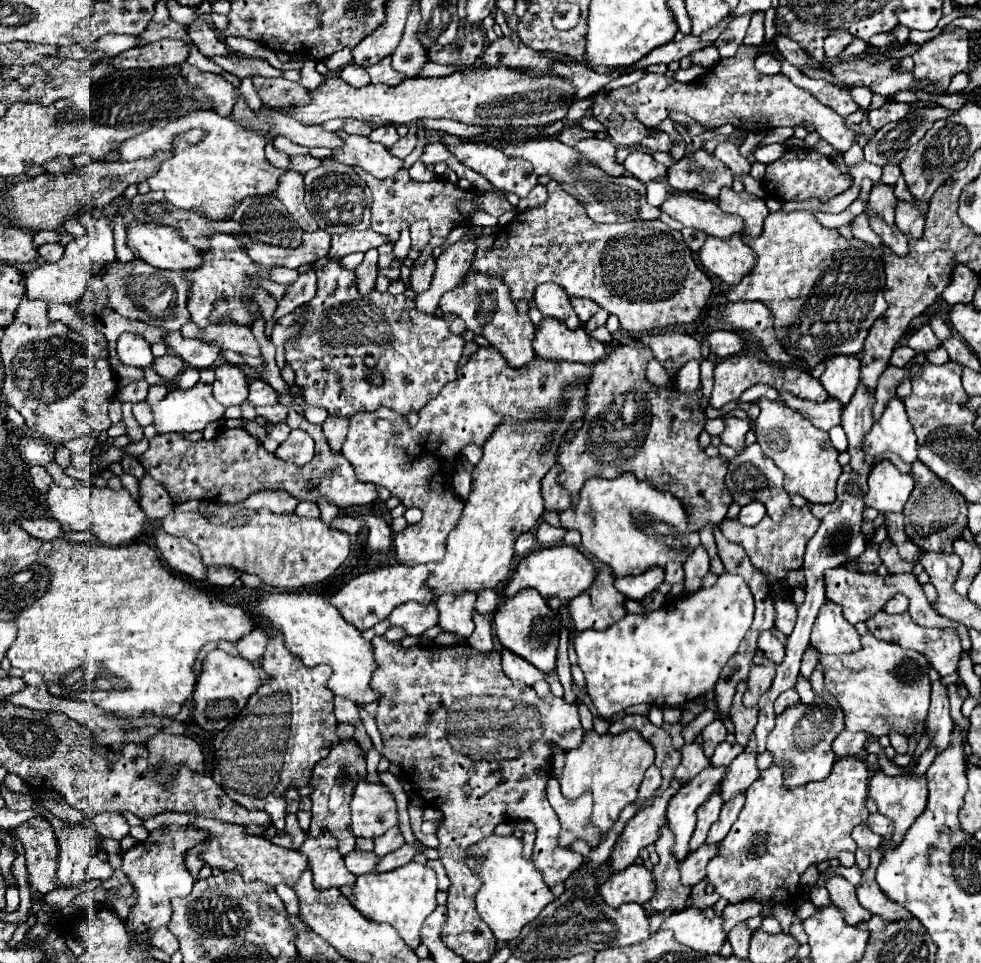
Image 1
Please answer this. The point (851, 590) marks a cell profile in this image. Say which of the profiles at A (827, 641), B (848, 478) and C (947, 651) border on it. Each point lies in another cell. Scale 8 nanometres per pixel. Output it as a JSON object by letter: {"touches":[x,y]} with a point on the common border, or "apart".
{"A":{"touches":[841,610]},"B":{"touches":[824,578]},"C":{"touches":[927,626]}}

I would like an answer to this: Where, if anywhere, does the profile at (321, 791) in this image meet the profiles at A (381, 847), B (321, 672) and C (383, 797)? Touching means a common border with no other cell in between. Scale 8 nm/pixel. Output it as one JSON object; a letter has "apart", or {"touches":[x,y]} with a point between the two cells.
{"A":"apart","B":{"touches":[327,753]},"C":{"touches":[350,803]}}

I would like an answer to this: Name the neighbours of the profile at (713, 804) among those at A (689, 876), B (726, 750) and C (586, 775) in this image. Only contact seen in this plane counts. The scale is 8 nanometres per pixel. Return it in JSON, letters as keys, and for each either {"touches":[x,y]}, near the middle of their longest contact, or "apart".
{"A":{"touches":[698,847]},"B":"apart","C":"apart"}

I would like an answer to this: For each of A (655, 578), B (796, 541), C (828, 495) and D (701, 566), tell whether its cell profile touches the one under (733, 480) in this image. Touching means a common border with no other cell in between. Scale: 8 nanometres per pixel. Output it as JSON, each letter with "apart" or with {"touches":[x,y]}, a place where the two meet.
{"A":"apart","B":{"touches":[779,519]},"C":{"touches":[774,464]},"D":"apart"}

